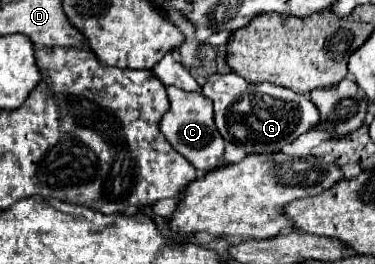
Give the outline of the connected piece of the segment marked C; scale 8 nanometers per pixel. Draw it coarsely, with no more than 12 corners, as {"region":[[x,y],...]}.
{"region":[[167,87],[161,133],[195,169],[217,169],[225,141],[201,89]]}

